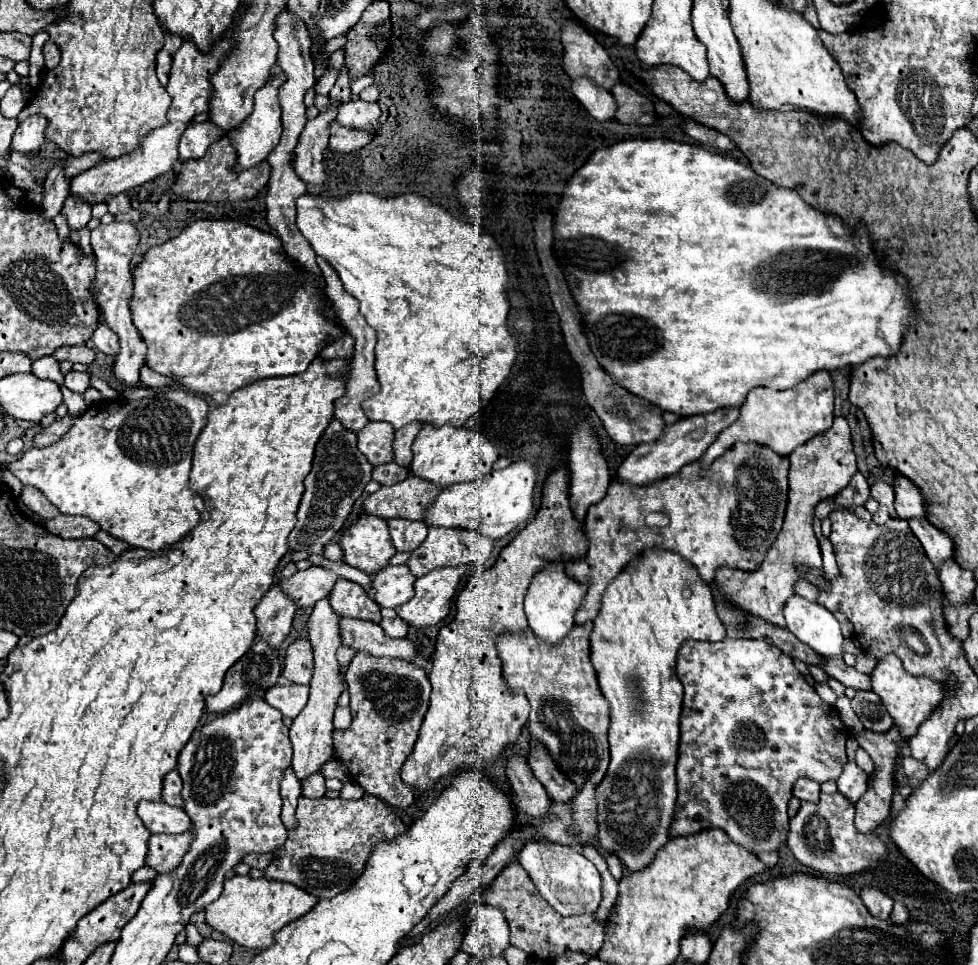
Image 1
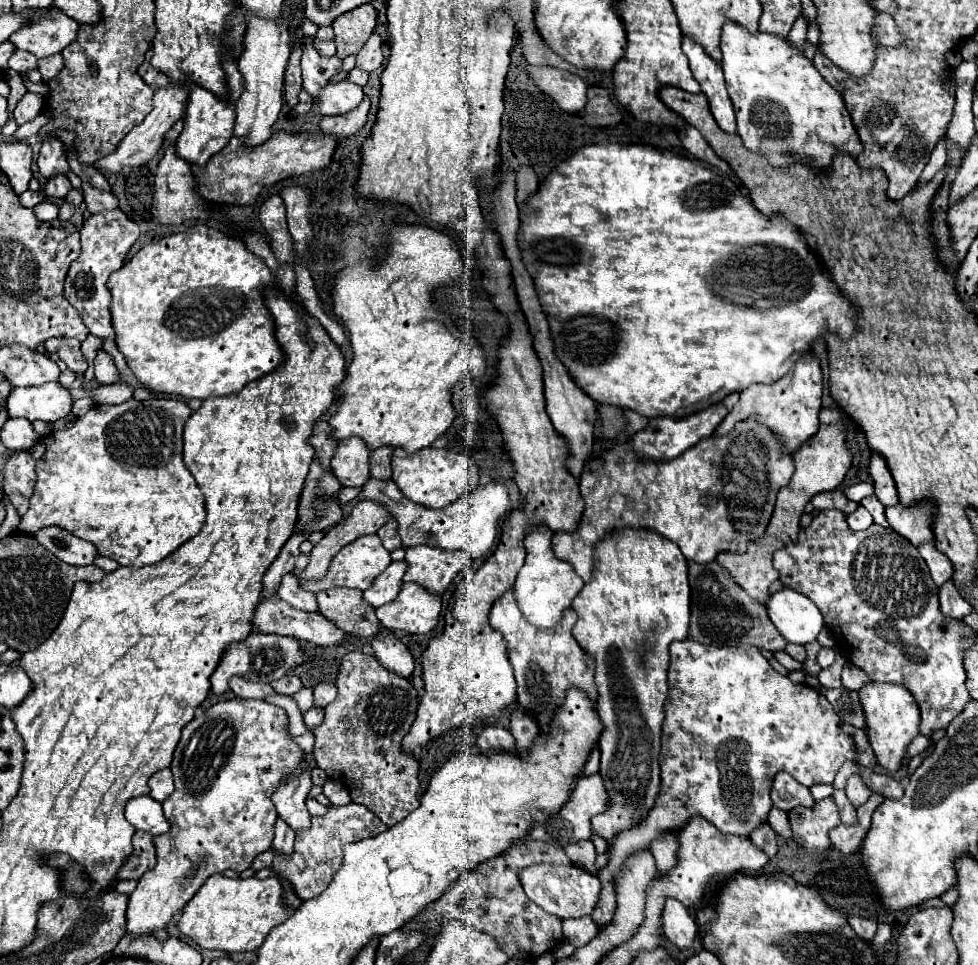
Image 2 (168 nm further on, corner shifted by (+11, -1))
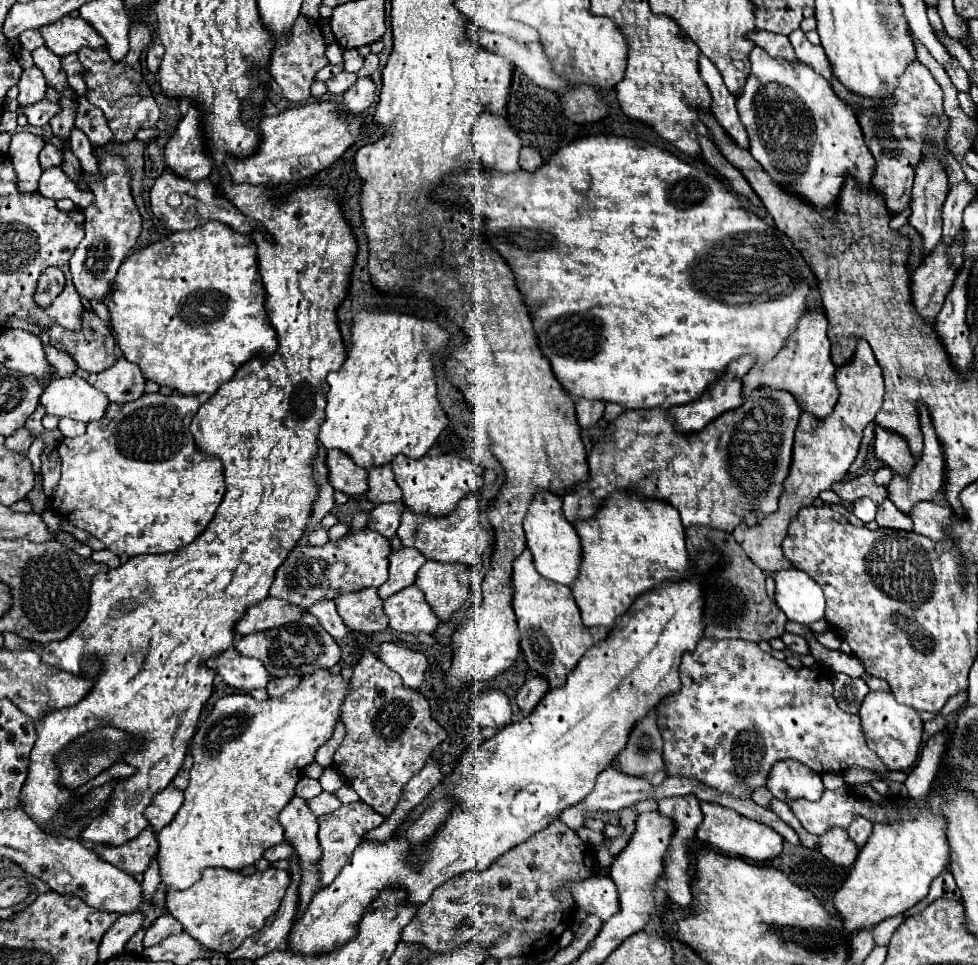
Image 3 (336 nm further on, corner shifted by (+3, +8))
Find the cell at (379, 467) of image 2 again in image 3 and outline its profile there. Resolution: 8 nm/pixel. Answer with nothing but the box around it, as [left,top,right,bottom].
[367,464,401,506]

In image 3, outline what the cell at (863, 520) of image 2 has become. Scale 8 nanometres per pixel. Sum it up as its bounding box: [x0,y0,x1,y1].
[853,498,877,524]

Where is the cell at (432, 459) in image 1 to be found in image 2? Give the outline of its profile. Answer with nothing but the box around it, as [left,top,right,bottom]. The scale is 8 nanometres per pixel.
[391,447,479,509]

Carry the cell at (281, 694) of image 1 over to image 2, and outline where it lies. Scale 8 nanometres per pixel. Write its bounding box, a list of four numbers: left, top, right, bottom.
[229,677,275,699]

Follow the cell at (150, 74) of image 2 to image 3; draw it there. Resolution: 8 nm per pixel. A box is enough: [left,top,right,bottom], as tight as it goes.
[147,44,163,72]

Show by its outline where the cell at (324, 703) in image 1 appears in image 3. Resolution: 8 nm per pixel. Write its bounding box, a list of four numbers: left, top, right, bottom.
[279,798,323,916]

